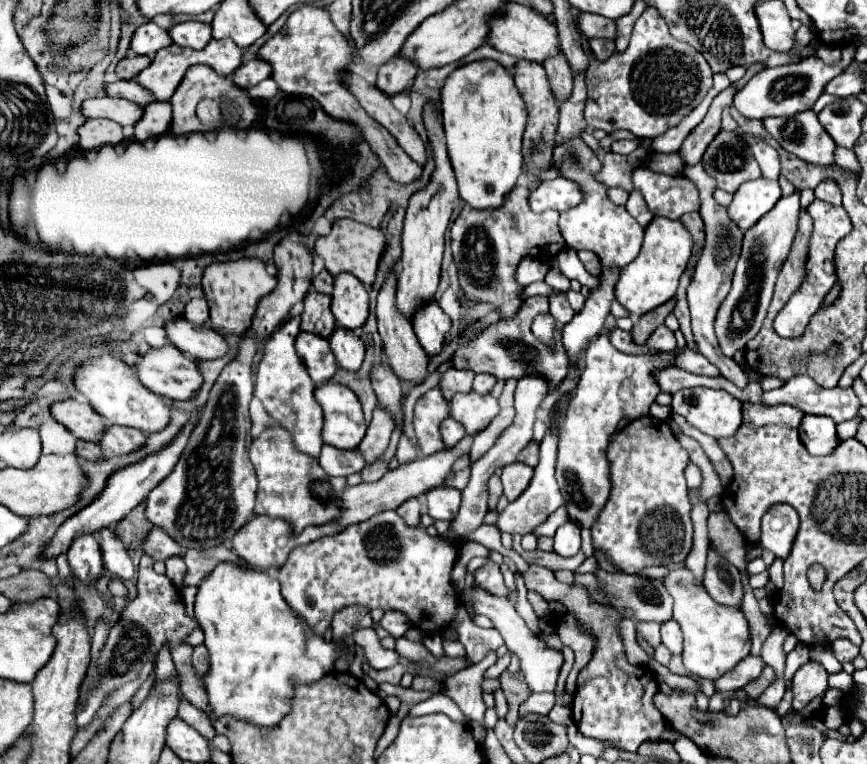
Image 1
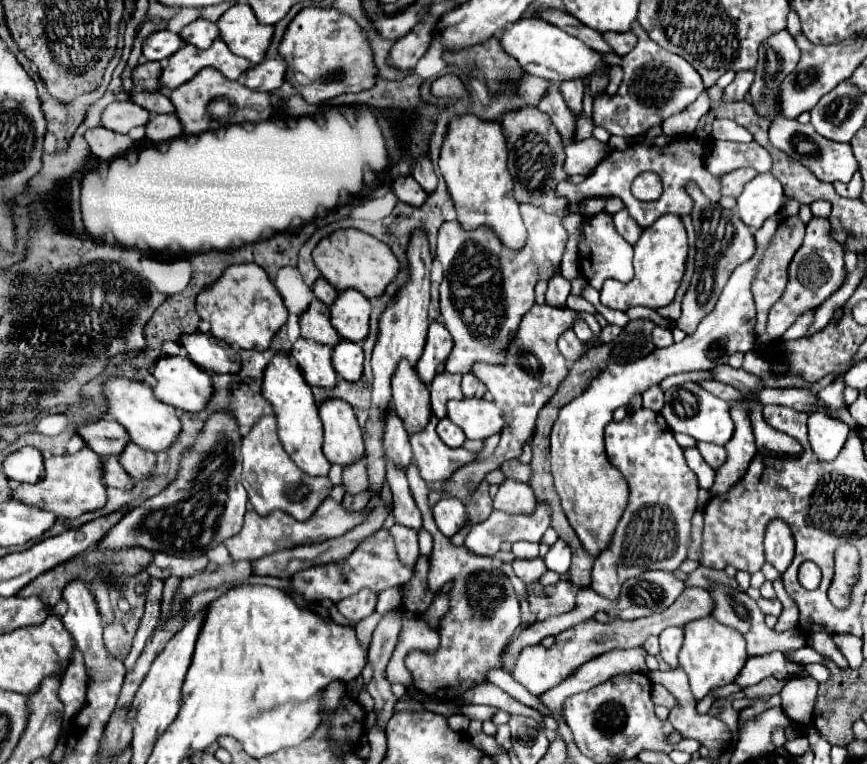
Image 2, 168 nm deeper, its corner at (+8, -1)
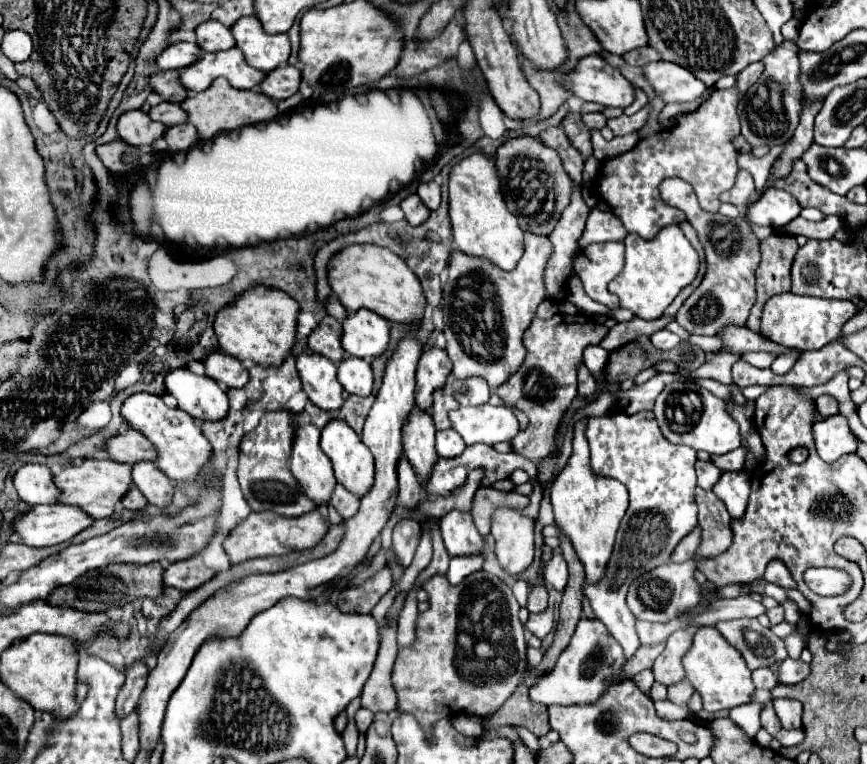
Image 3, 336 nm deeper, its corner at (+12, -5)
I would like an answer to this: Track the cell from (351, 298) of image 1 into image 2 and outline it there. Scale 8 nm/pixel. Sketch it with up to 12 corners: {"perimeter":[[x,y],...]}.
{"perimeter":[[340,290],[330,322],[340,338],[368,336],[370,302]]}

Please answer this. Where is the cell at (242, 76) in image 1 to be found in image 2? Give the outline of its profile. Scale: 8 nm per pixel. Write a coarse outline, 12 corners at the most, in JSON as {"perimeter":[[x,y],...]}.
{"perimeter":[[262,60],[244,74],[244,86],[270,92],[284,84],[286,62]]}

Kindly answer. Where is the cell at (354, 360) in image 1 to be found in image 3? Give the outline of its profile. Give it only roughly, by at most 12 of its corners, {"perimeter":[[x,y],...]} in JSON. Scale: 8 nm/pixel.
{"perimeter":[[348,356],[338,364],[348,394],[370,396],[374,374],[368,362]]}

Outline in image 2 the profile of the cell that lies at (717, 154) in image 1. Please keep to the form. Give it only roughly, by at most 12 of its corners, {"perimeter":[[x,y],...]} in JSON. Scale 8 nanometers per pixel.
{"perimeter":[[752,168],[720,176],[722,196],[738,198],[744,184],[756,176]]}

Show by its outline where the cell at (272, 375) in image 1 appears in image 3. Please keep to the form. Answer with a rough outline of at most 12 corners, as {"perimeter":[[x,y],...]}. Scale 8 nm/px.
{"perimeter":[[300,414],[290,470],[316,506],[338,482],[320,430]]}

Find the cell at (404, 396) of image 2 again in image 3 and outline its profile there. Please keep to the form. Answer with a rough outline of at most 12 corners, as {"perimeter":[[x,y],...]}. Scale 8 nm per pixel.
{"perimeter":[[414,408],[404,426],[404,456],[430,480],[438,460],[430,414]]}

